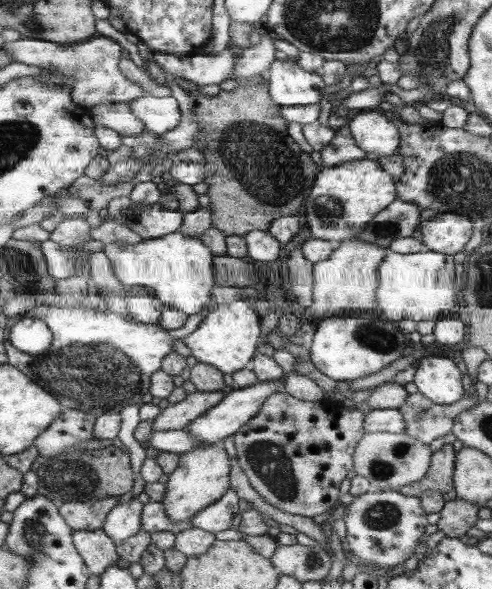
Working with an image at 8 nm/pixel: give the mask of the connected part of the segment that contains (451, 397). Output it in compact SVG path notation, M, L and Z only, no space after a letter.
M421 356L415 360L412 382L417 387L417 393L428 397L433 404L453 404L463 396L461 374L447 358Z

